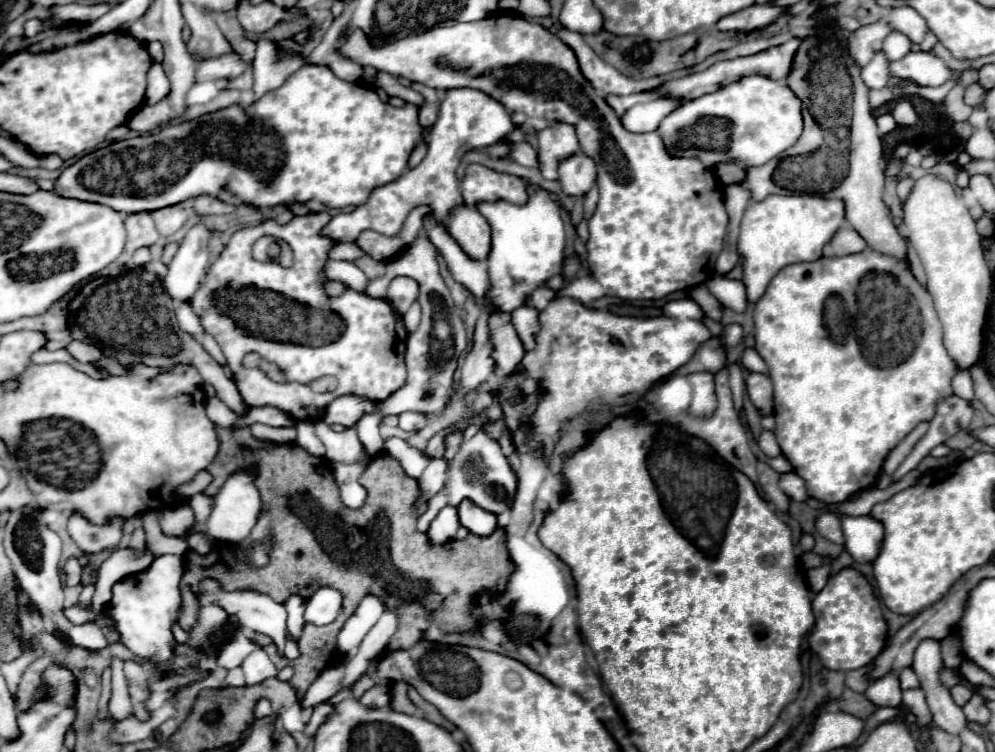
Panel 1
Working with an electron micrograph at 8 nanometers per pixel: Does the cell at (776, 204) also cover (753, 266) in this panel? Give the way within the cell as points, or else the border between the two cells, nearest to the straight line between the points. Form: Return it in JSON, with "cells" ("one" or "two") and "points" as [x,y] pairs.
{"cells":"one","points":[[770,251]]}

